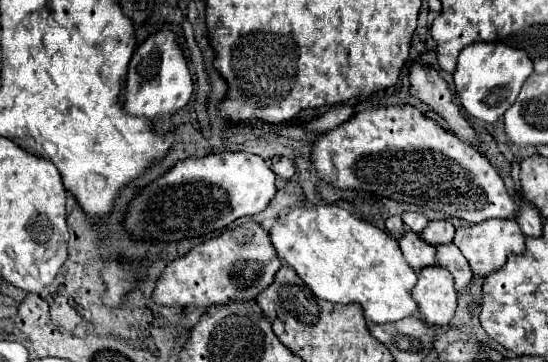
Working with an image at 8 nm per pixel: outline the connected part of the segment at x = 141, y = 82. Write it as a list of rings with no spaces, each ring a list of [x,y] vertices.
[[[167,30],[149,36],[133,54],[125,82],[123,112],[147,120],[165,118],[183,108],[193,94],[193,80],[187,62],[175,44],[175,36]]]

